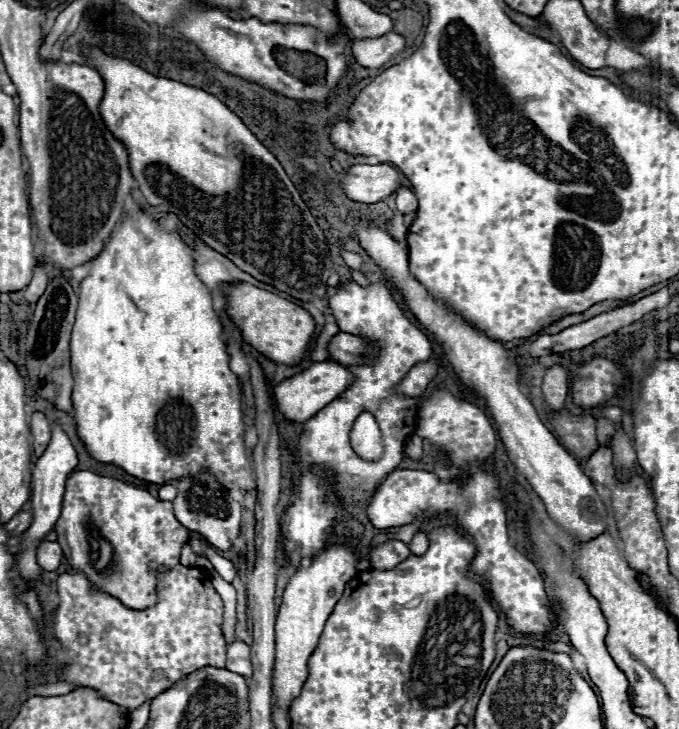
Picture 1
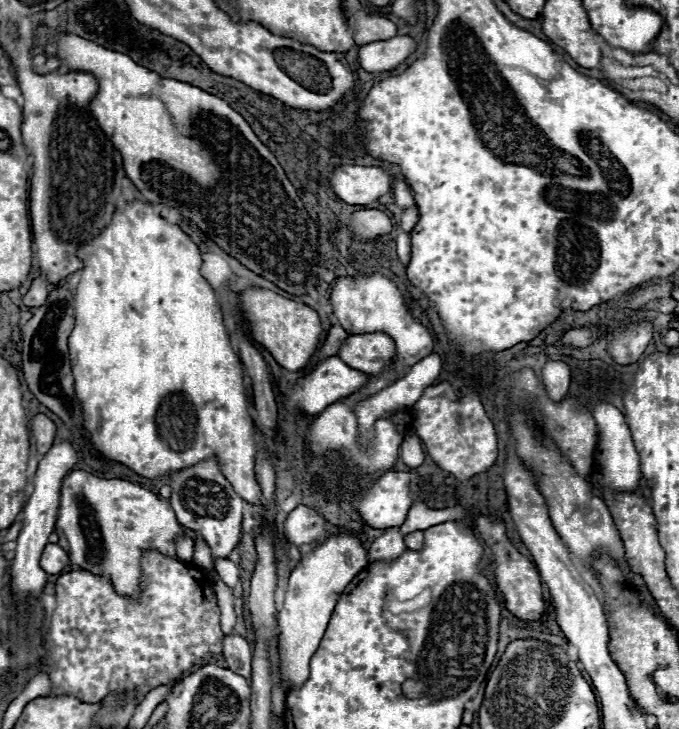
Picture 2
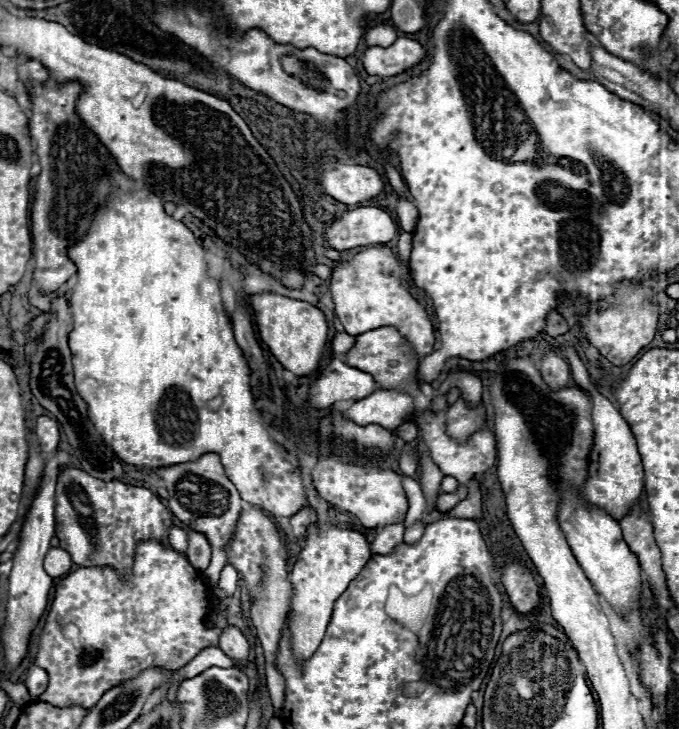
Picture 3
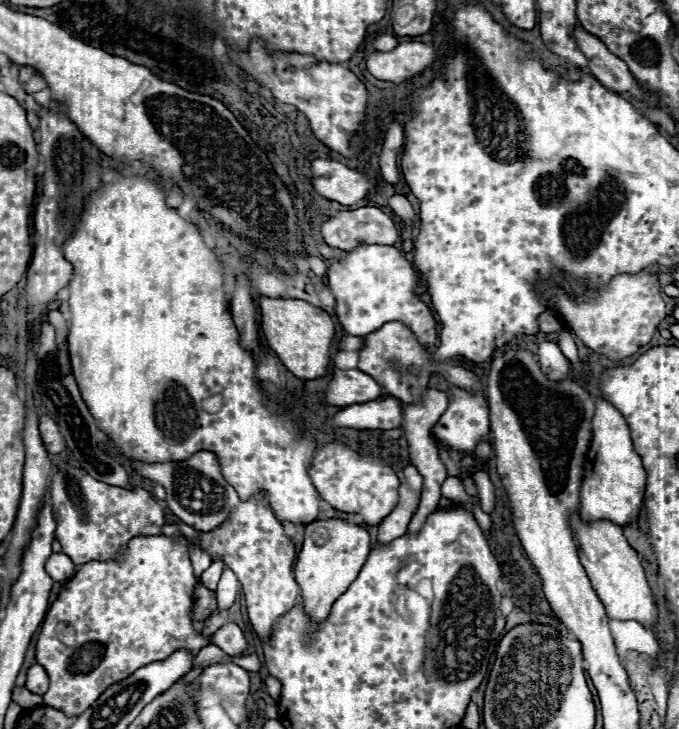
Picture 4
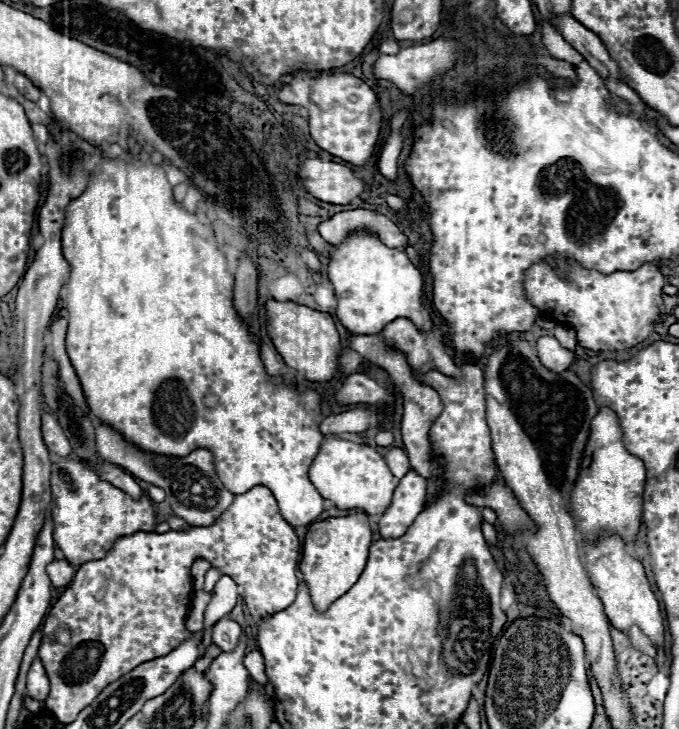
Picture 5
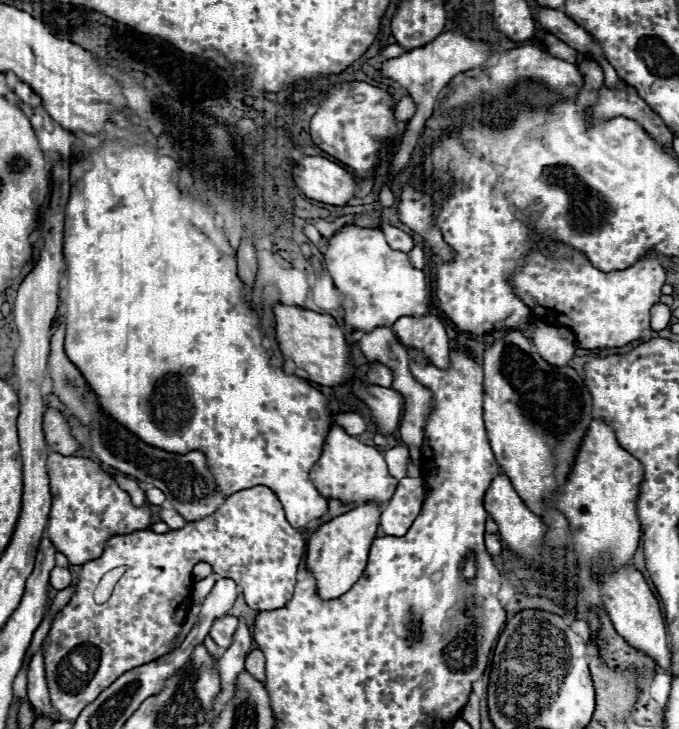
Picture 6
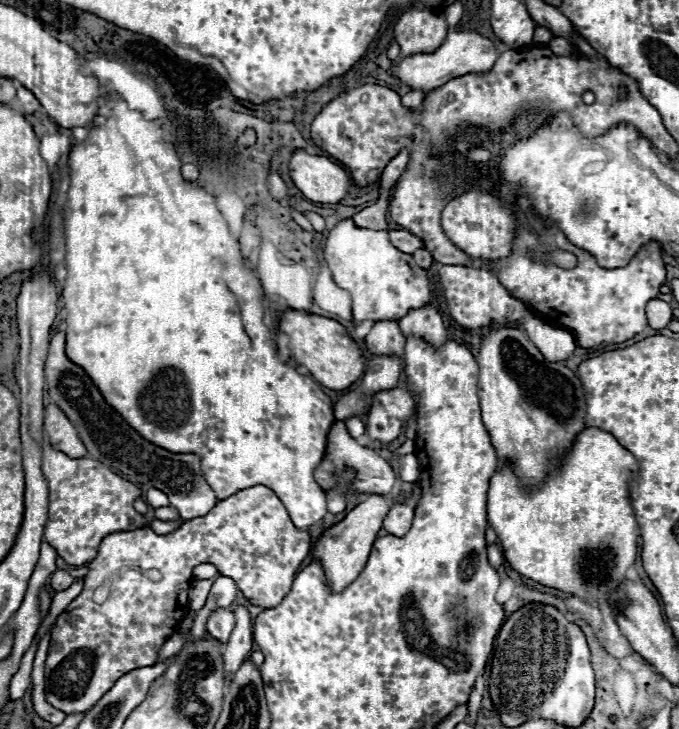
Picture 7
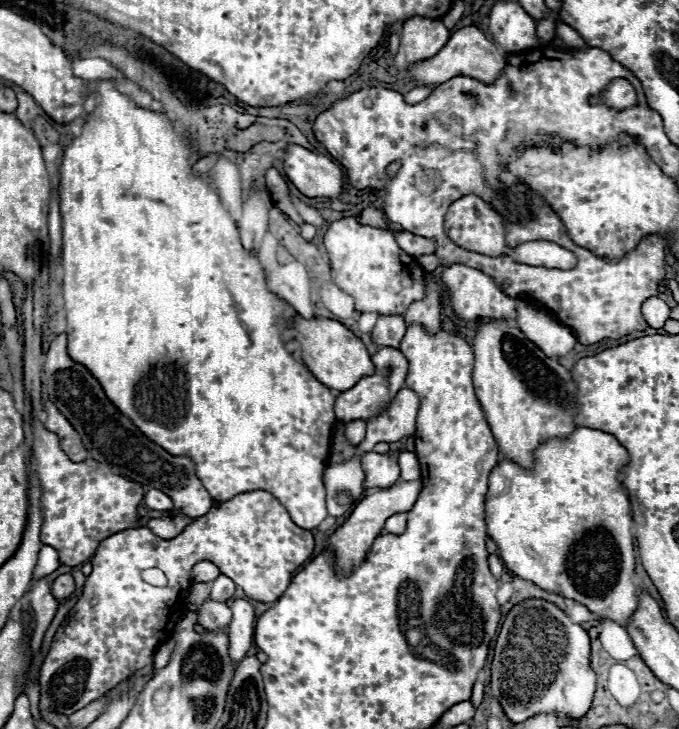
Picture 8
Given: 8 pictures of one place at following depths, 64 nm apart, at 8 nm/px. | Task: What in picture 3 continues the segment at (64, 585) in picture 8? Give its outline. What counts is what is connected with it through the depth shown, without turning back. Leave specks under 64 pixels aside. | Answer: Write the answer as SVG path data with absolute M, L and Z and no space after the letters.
M50 548L46 558L44 558L44 570L52 576L52 578L60 578L64 574L70 574L72 568L72 558L68 556L68 552L64 552L62 548Z

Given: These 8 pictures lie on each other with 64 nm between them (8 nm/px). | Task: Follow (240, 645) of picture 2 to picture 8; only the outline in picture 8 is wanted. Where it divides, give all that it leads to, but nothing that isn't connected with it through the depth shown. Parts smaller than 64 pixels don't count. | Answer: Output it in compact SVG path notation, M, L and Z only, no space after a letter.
M206 598L198 608L198 624L202 624L204 628L220 630L220 628L226 628L230 620L232 620L232 612L226 602Z

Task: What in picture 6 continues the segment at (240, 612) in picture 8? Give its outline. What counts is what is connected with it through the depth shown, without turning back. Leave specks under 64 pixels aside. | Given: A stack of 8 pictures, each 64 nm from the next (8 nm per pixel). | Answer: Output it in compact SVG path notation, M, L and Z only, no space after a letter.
M240 618L238 630L236 630L236 634L232 638L230 648L218 660L222 692L216 698L216 712L222 712L226 702L232 698L232 692L236 690L236 678L244 670L244 660L246 660L246 654L250 652L250 646L252 646L252 636L250 636L248 624Z

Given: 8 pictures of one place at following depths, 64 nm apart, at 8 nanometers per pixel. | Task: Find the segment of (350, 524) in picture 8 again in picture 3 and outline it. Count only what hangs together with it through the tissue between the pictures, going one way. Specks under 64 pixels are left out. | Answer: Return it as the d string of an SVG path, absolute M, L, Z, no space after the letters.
M312 524L308 528L306 546L298 554L298 560L290 574L294 586L292 606L290 606L290 616L292 616L290 632L292 632L296 658L304 660L312 656L312 652L316 652L330 622L334 602L348 588L348 584L360 574L364 564L370 560L370 554L372 552L366 534L358 530L340 528L334 524Z

